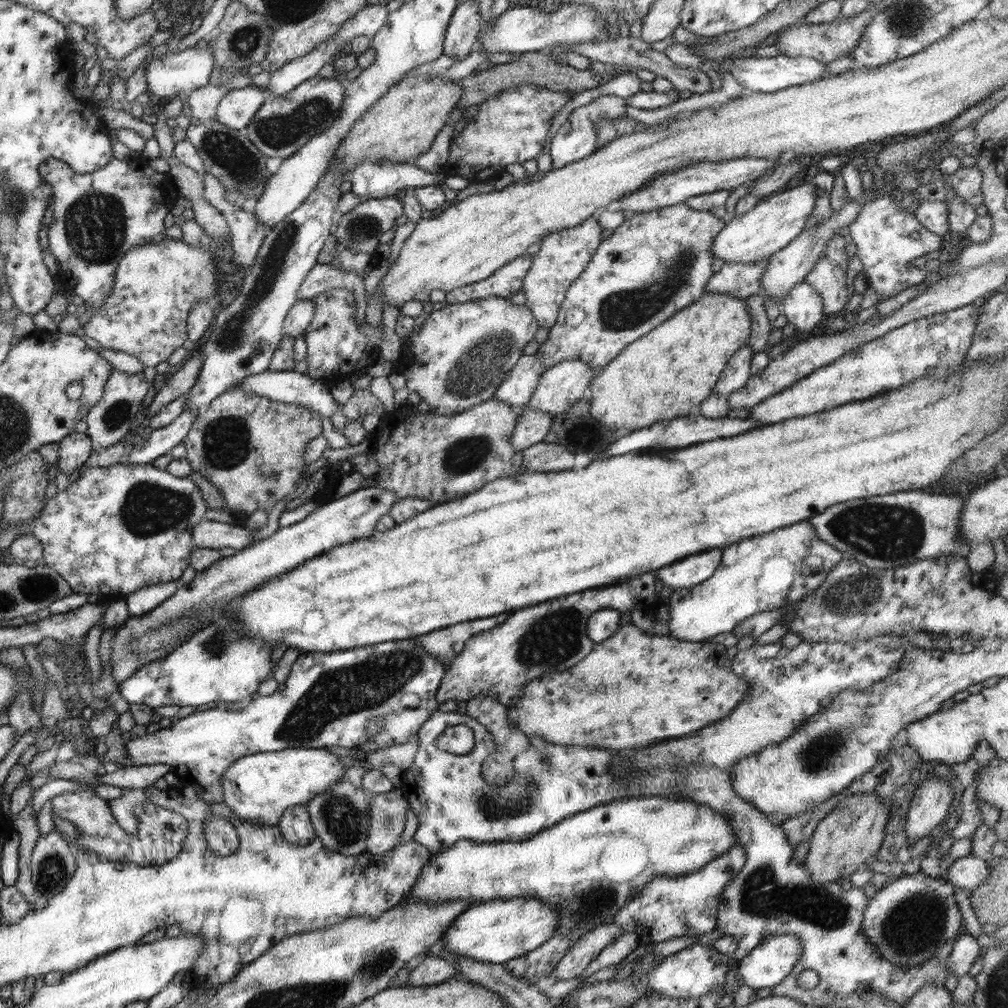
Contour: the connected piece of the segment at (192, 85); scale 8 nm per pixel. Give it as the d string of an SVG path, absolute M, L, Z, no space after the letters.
M201 43L178 53L168 52L162 58L148 55L144 61L147 62L145 64L147 90L161 103L178 97L179 92L186 91L190 93L190 91L196 90L201 86L208 85L211 72L215 67L215 54L210 47Z

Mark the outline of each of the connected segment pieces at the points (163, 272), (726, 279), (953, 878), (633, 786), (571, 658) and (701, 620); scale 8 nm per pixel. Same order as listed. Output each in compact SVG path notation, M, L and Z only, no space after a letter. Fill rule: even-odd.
M172 238L152 246L135 247L121 258L120 264L117 266L112 293L105 304L83 324L84 334L88 338L96 340L104 349L136 356L145 367L168 362L170 354L188 340L186 316L192 312L195 302L205 300L211 301L213 305L216 304L217 299L214 298L218 294L216 272L210 247L208 250L203 250Z
M763 258L754 264L726 262L706 283L705 292L719 292L747 299L760 292L759 278L766 270L768 261L769 258Z
M970 854L963 857L959 856L951 863L943 880L951 882L956 889L968 888L972 891L988 880L990 876L988 866L986 858Z
M439 709L424 722L420 731L417 732L419 747L414 757L412 766L403 769L403 784L400 787L404 793L404 798L408 799L409 806L418 817L418 828L411 838L422 846L427 846L430 854L438 854L459 840L469 840L476 842L516 842L527 839L532 835L562 822L565 818L578 814L583 810L594 808L594 806L605 805L614 800L622 800L637 796L639 791L639 780L637 774L627 774L619 776L611 768L611 762L621 755L620 751L602 750L593 746L558 746L548 743L544 751L529 747L513 760L515 775L507 778L500 786L490 784L483 777L483 762L490 756L491 752L497 750L494 737L478 720L458 714L458 712L441 712ZM464 724L474 733L474 746L468 754L452 754L446 750L440 750L434 741L446 728Z
M647 572L639 574L638 577L628 580L628 582L589 589L581 594L570 594L566 597L552 600L552 604L543 602L532 608L524 608L510 613L504 624L496 626L494 629L474 635L465 643L465 648L456 659L452 660L450 668L446 670L442 677L440 686L436 693L438 705L447 700L460 701L470 700L471 698L492 695L507 707L515 703L525 689L525 684L530 679L543 677L551 672L560 672L568 670L570 666L581 662L582 658L588 656L593 650L595 644L587 636L588 618L598 610L613 609L621 614L627 611L635 612L652 602L657 601L657 592L659 584L656 583L656 577L653 573Z
M810 521L777 528L768 534L742 539L734 546L727 546L721 549L720 566L710 578L691 589L674 589L670 598L663 602L669 608L669 619L665 624L671 630L668 636L680 642L704 642L718 634L731 632L750 616L792 606L821 586L826 575L842 560L843 553L822 540Z

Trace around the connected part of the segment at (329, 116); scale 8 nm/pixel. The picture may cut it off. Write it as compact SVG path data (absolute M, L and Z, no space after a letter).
M320 75L300 83L282 98L268 92L266 101L246 126L248 139L266 156L283 160L300 150L310 138L329 130L340 114L344 102L345 84Z

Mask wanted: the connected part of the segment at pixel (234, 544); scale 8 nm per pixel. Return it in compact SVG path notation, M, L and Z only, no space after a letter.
M202 519L193 528L193 545L198 548L234 548L242 550L258 540L252 540L252 534L257 530L238 527L232 523L222 523Z

